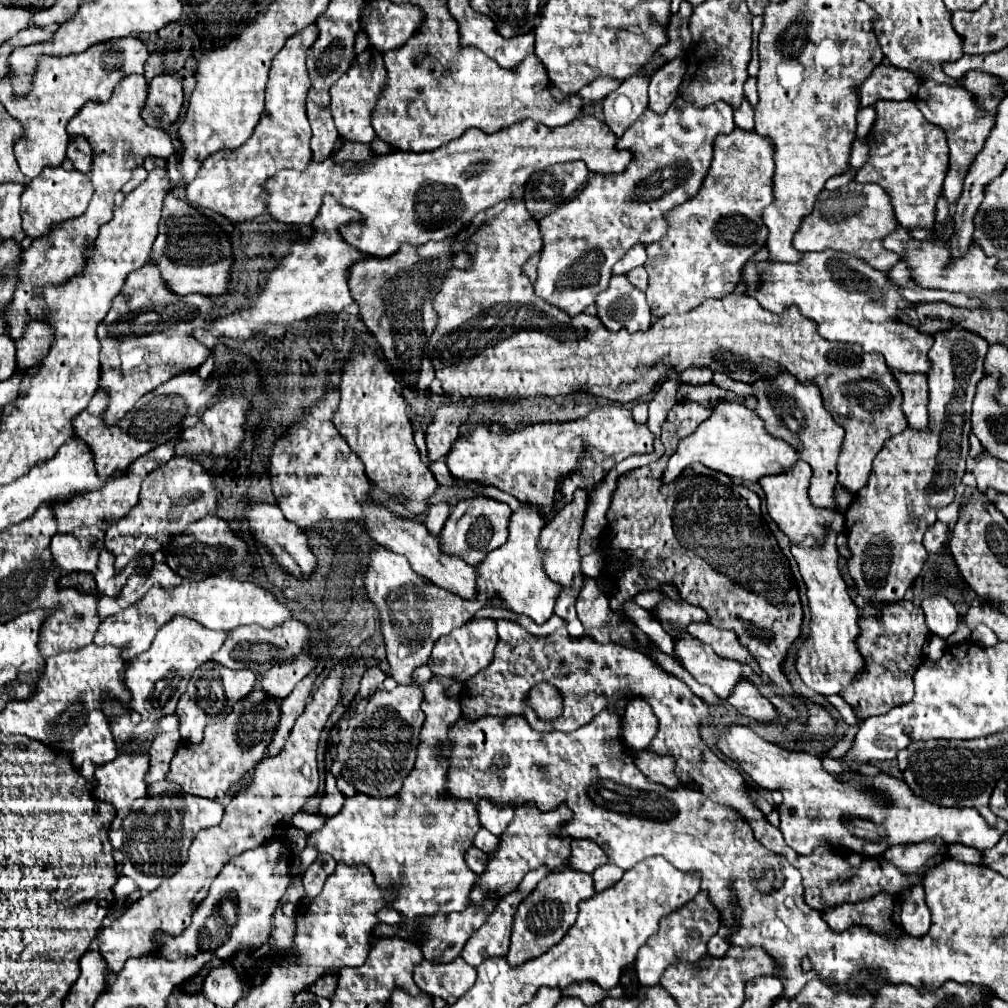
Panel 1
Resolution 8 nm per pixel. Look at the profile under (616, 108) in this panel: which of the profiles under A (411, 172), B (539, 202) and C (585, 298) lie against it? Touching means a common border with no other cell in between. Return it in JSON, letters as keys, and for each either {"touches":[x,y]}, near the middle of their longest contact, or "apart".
{"A":{"touches":[610,129]},"B":"apart","C":{"touches":[633,122]}}

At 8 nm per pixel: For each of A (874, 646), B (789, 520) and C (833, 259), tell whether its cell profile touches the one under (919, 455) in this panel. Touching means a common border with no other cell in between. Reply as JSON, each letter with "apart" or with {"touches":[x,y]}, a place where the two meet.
{"A":{"touches":[885,602]},"B":{"touches":[844,521]},"C":{"touches":[928,353]}}

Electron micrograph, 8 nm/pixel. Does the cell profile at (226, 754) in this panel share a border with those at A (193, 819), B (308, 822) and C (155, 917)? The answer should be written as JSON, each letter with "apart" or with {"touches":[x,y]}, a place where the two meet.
{"A":{"touches":[202,797]},"B":"apart","C":{"touches":[253,769]}}

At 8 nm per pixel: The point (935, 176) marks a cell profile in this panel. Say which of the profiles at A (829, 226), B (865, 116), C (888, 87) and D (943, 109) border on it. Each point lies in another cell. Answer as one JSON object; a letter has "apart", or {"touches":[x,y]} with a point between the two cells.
{"A":{"touches":[884,192]},"B":{"touches":[874,121]},"C":{"touches":[893,100]},"D":{"touches":[945,137]}}

